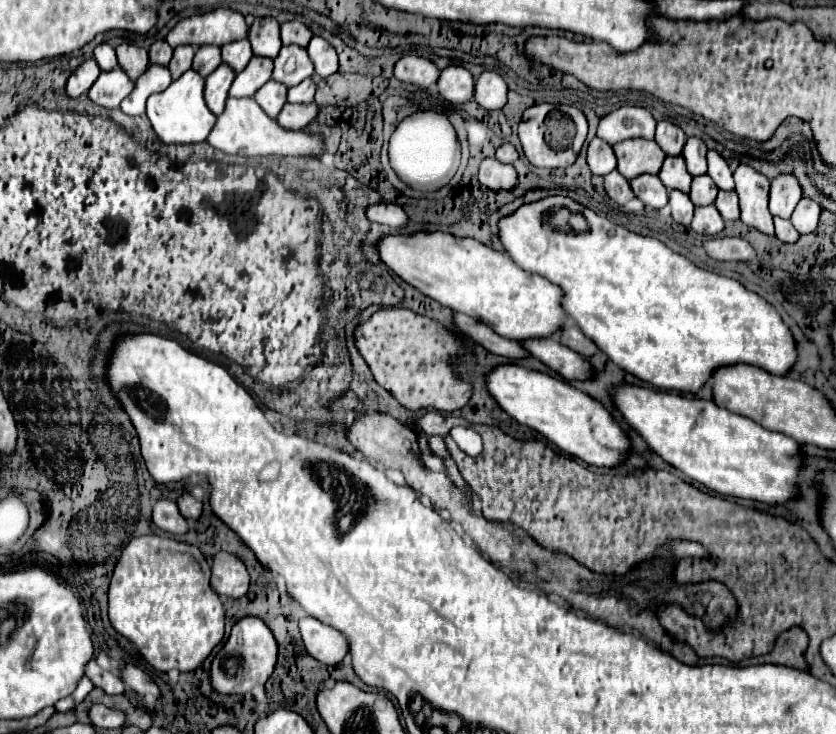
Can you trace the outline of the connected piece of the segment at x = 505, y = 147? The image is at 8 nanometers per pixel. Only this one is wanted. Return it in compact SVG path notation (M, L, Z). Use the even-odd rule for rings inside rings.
M504 142L498 150L496 150L496 158L504 164L512 164L514 160L518 160L518 152L510 142Z

